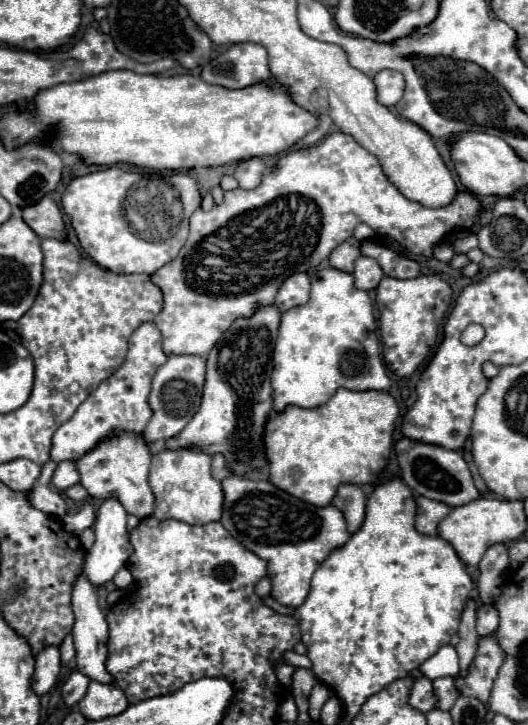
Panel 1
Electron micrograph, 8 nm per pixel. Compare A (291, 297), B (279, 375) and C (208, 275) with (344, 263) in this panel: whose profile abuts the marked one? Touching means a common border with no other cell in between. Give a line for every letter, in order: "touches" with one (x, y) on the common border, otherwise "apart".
A: apart
B: touches (340, 269)
C: touches (338, 245)

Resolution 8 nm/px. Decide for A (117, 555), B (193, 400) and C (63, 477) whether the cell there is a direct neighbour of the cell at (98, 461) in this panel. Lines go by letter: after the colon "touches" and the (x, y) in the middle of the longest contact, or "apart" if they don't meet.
A: touches (118, 501)
B: touches (144, 440)
C: touches (79, 472)

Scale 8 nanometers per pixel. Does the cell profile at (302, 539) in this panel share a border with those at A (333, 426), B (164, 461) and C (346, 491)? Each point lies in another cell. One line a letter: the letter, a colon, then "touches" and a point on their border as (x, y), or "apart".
A: touches (294, 495)
B: touches (222, 500)
C: touches (343, 516)

